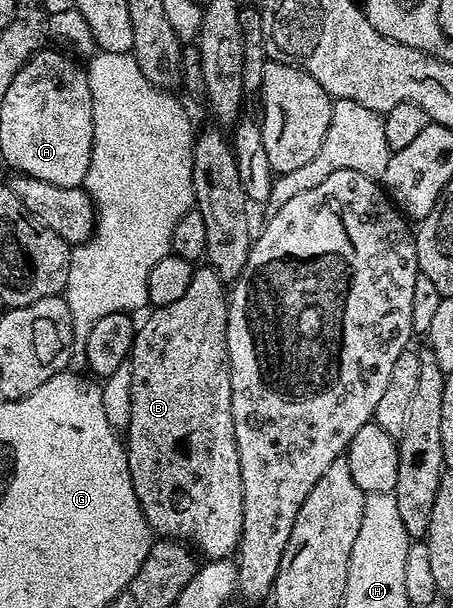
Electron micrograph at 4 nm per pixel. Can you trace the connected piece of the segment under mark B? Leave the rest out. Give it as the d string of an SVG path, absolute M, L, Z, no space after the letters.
M209 266L195 267L192 283L178 299L163 308L154 308L151 316L143 324L137 325L134 345L130 348L128 363L132 366L132 410L130 427L124 436L124 447L128 466L132 474L132 486L142 507L144 518L150 524L151 533L168 540L177 540L189 546L199 557L207 561L224 560L235 555L238 542L242 538L242 479L240 478L240 454L236 446L236 430L232 422L232 382L230 363L226 349L226 305L228 288Z

